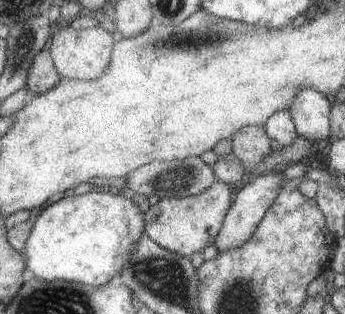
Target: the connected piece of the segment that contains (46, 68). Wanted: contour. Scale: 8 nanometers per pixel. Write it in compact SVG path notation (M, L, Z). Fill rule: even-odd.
M46 49L40 55L36 55L34 65L30 67L30 75L28 75L28 91L32 95L40 95L40 93L48 93L54 87L58 87L62 81L62 75L56 67L56 59L52 57L52 51Z

